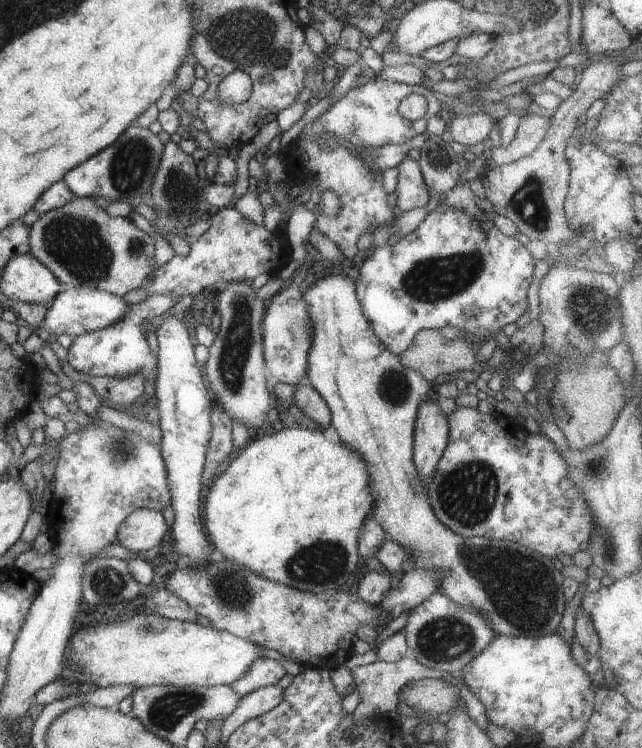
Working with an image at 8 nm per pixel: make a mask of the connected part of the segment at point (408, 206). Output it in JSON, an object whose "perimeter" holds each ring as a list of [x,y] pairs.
{"perimeter":[[[404,158],[398,164],[398,186],[396,186],[396,209],[399,212],[426,207],[431,191],[428,190],[419,165],[412,158]]]}

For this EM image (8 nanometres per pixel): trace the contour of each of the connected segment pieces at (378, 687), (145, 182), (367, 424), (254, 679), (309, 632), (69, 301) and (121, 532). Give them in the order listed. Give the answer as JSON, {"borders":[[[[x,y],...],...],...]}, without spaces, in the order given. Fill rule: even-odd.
{"borders":[[[[411,655],[394,663],[385,661],[376,661],[373,664],[366,666],[356,666],[352,670],[354,676],[355,690],[360,694],[360,704],[353,713],[354,722],[362,724],[366,718],[394,712],[398,708],[399,694],[402,688],[408,685],[408,682],[418,681],[420,679],[442,679],[449,675],[441,671],[434,670],[422,665],[418,660],[415,660]]],[[[130,126],[107,148],[88,158],[63,179],[75,197],[94,199],[102,197],[113,202],[130,204],[134,198],[152,192],[154,178],[158,178],[158,168],[162,160],[164,144],[149,128]]],[[[328,274],[316,280],[302,298],[308,306],[308,316],[314,326],[306,380],[326,402],[331,412],[330,425],[338,433],[340,442],[364,458],[366,468],[370,470],[370,490],[374,494],[373,518],[382,526],[387,539],[400,544],[410,554],[411,567],[440,570],[442,580],[439,582],[439,592],[443,591],[459,606],[485,614],[496,635],[539,638],[557,633],[565,611],[564,578],[554,568],[552,559],[517,543],[482,537],[462,538],[442,525],[434,515],[427,500],[427,490],[418,478],[412,458],[418,408],[428,400],[431,384],[416,370],[406,368],[400,362],[400,356],[387,350],[380,342],[362,313],[355,281],[342,274]]],[[[264,657],[254,662],[242,678],[229,686],[244,697],[262,687],[278,684],[286,674],[286,668],[279,661]]],[[[223,557],[196,568],[179,563],[178,569],[168,574],[165,580],[166,589],[182,598],[202,618],[210,620],[214,629],[272,649],[306,668],[332,671],[346,666],[345,663],[355,654],[353,646],[360,626],[376,629],[393,620],[386,618],[380,606],[366,604],[357,594],[303,592],[266,580]]],[[[69,287],[62,294],[58,294],[50,304],[48,314],[46,314],[40,327],[56,337],[62,334],[78,337],[96,330],[102,330],[102,328],[107,328],[114,322],[118,322],[120,318],[126,318],[130,314],[130,308],[132,308],[132,305],[126,303],[122,297],[89,287]]],[[[148,509],[136,510],[118,528],[119,545],[133,553],[158,548],[162,542],[171,538],[170,528],[161,512]]]]}

